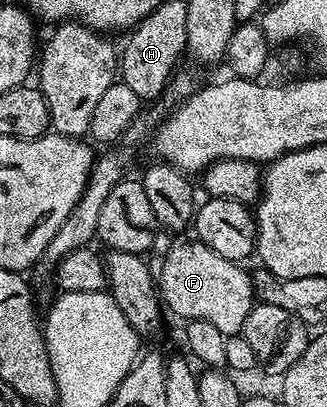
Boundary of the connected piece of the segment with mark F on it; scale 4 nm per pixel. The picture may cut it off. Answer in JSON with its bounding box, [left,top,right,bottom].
[158,243,258,337]

